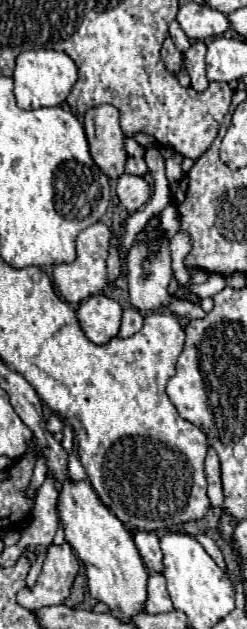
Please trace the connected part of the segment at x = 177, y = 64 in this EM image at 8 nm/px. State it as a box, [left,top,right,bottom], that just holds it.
[162,36,182,74]

